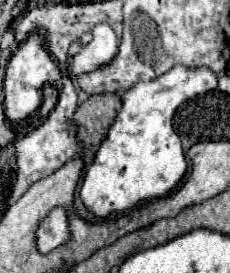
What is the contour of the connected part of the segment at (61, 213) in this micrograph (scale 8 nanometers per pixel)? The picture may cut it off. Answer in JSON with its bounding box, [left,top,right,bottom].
[37,208,69,254]

